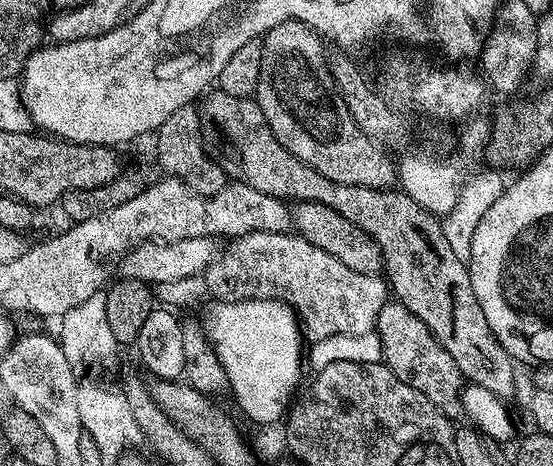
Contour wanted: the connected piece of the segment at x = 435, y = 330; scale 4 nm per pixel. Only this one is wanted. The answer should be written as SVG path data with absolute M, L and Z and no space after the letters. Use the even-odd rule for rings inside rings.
M215 89L201 99L200 113L209 125L210 122L214 125L214 130L218 133L219 150L216 150L216 157L222 163L222 171L226 173L227 179L256 188L256 192L264 192L270 198L315 202L328 208L336 208L336 212L340 212L344 220L352 220L356 228L368 232L368 236L372 236L374 243L382 249L384 274L396 301L404 304L404 308L408 308L412 316L420 316L420 320L424 320L428 332L432 332L432 336L436 336L444 352L452 356L456 368L467 383L488 388L498 398L510 400L514 394L515 359L511 358L510 353L502 347L500 340L496 340L492 328L488 328L484 308L480 308L480 300L476 300L476 292L472 292L472 280L467 263L461 262L456 252L452 252L452 248L448 245L448 236L444 236L442 222L435 215L420 208L420 204L416 204L416 200L402 193L401 189L373 190L367 186L336 184L328 180L328 176L320 176L316 168L308 168L308 164L292 156L292 152L288 152L288 148L284 148L284 144L276 140L272 128L268 128L264 120L264 112L253 97L230 96L222 90Z

